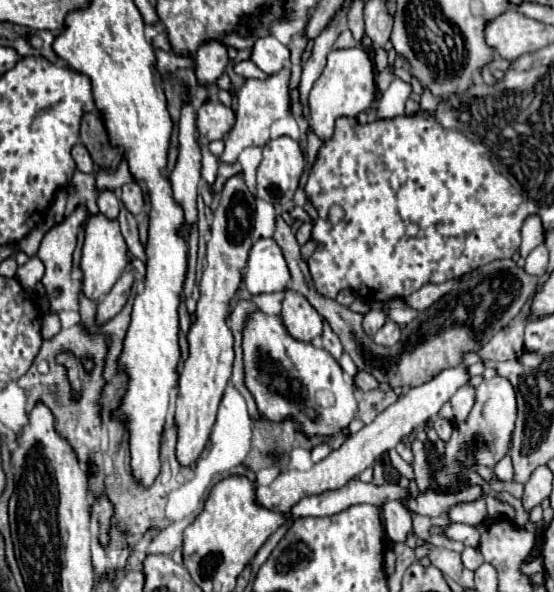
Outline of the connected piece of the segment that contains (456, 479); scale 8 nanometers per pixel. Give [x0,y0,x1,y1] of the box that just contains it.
[432,376,516,488]

